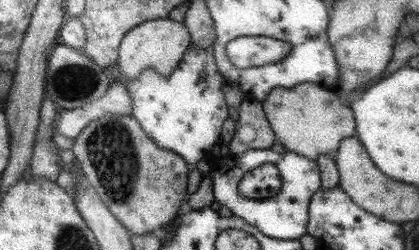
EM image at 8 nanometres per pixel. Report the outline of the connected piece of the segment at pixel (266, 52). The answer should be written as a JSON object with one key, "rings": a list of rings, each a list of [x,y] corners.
{"rings":[[[242,36],[226,44],[226,55],[238,68],[259,67],[284,60],[292,46],[266,36]]]}

